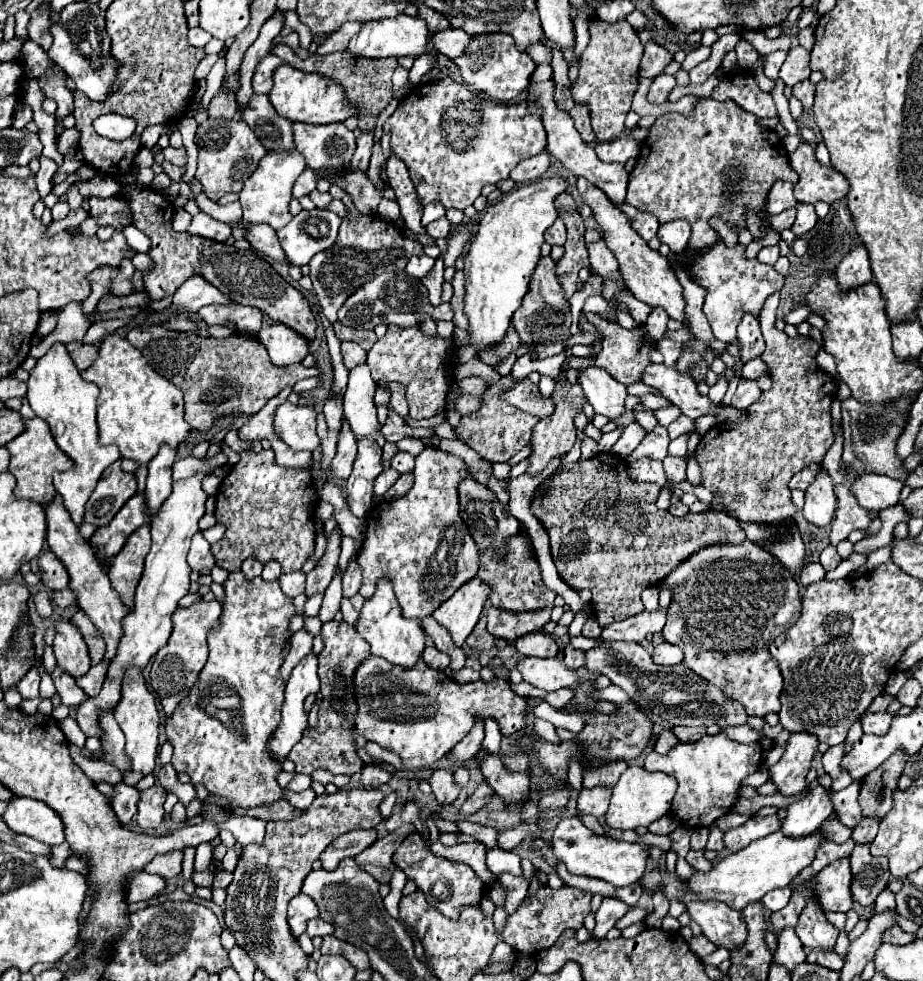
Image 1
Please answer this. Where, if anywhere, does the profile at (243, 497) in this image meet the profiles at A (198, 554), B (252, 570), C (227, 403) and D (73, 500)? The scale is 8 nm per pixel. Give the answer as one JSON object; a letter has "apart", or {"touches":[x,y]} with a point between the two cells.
{"A":{"touches":[212,554]},"B":{"touches":[251,557]},"C":"apart","D":"apart"}

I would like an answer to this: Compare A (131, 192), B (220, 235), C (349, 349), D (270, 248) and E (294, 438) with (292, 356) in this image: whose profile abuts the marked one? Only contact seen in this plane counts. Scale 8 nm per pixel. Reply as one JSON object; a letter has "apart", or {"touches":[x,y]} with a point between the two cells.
{"A":{"touches":[293,329]},"B":"apart","C":"apart","D":"apart","E":"apart"}

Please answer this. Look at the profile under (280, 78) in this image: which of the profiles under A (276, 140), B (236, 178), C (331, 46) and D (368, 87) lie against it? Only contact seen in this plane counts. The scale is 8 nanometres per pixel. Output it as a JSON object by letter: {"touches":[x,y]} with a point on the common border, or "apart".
{"A":{"touches":[276,111]},"B":"apart","C":"apart","D":{"touches":[327,77]}}

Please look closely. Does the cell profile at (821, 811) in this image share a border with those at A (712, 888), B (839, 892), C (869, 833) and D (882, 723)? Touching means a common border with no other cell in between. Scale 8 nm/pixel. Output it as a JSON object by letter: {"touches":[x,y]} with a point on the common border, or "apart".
{"A":{"touches":[798,837]},"B":"apart","C":"apart","D":"apart"}

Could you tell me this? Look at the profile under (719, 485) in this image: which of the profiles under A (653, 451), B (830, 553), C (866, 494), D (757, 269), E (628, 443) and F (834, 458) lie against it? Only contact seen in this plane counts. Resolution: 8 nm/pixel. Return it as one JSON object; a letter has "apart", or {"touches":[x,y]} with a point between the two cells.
{"A":"apart","B":"apart","C":"apart","D":{"touches":[765,299]},"E":"apart","F":{"touches":[827,450]}}

